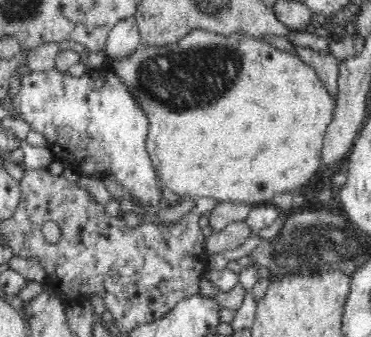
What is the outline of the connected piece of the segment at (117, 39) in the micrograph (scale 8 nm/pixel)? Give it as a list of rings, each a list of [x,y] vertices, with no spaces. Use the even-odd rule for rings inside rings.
[[[135,17],[120,20],[111,28],[106,40],[107,58],[125,58],[142,45]]]

